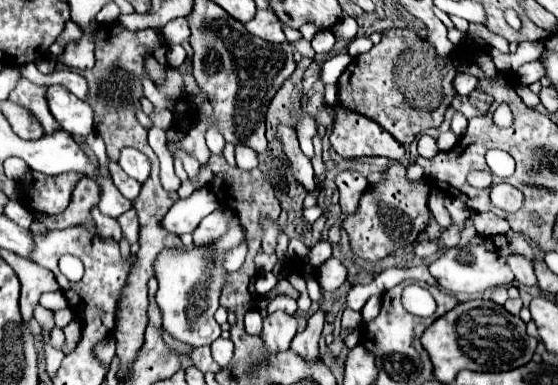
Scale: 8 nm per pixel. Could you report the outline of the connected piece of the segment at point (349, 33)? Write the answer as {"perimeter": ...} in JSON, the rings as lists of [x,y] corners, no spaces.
{"perimeter":[[[347,16],[345,19],[343,19],[343,21],[341,21],[341,27],[335,31],[335,35],[337,35],[337,37],[343,37],[343,40],[349,44],[356,38],[357,31],[358,24],[355,23],[355,18]]]}

